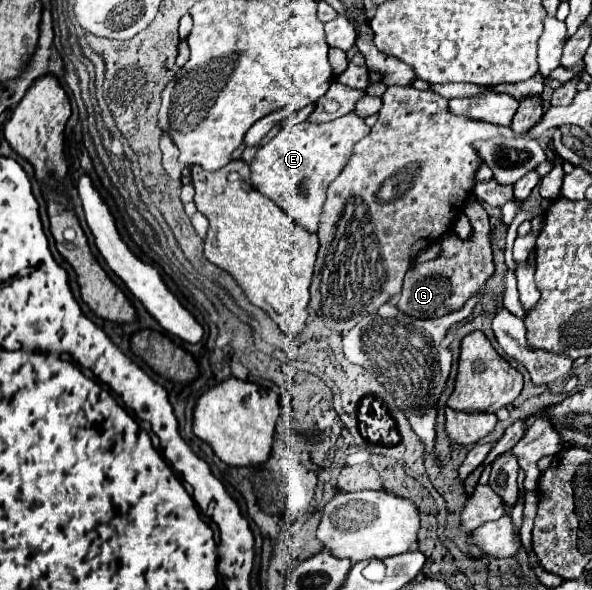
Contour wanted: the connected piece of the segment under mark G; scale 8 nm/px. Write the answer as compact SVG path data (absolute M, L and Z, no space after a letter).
M471 195L465 203L463 213L471 219L471 237L461 239L457 233L449 231L439 237L439 247L441 253L437 259L425 261L421 265L409 267L405 281L403 281L403 291L395 305L417 319L431 319L431 317L441 317L451 311L461 309L471 297L479 295L485 281L495 273L493 265L493 237L491 237L491 225L489 225L489 215L481 207L481 203Z

